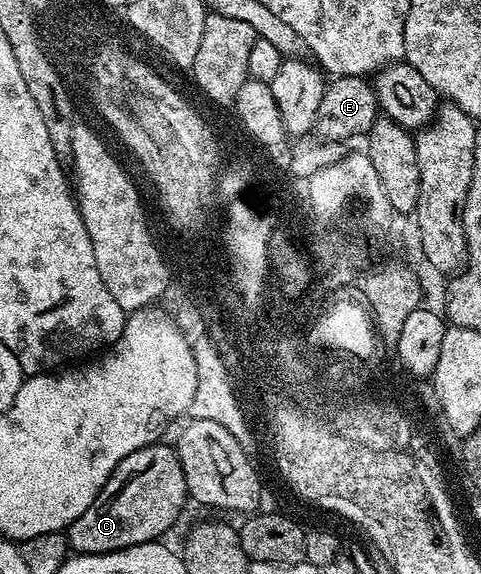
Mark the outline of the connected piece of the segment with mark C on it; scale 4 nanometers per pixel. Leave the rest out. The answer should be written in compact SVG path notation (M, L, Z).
M163 443L149 444L146 448L126 456L115 467L115 472L107 479L105 486L97 494L93 506L89 506L89 510L85 510L85 514L81 514L81 518L77 518L65 529L67 543L72 553L88 556L89 554L116 552L138 544L150 544L163 538L163 535L178 522L183 507L189 504L185 470L181 470L179 453L170 443Z

